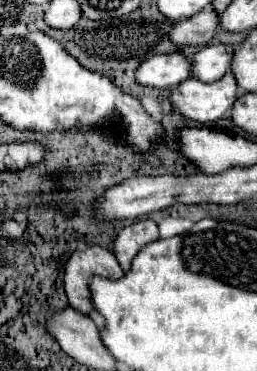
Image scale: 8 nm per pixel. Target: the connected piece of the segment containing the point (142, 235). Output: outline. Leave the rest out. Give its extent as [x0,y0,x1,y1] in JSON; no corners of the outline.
[113,219,159,271]

